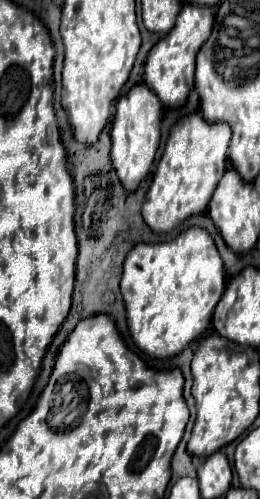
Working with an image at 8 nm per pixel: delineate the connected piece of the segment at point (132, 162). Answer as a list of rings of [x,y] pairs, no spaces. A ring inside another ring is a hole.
[[[146,84],[134,86],[124,98],[118,100],[116,118],[112,126],[112,166],[120,176],[126,192],[134,192],[138,184],[150,174],[150,168],[156,158],[156,150],[160,144],[160,120],[162,120],[162,104],[160,98],[150,92]]]

